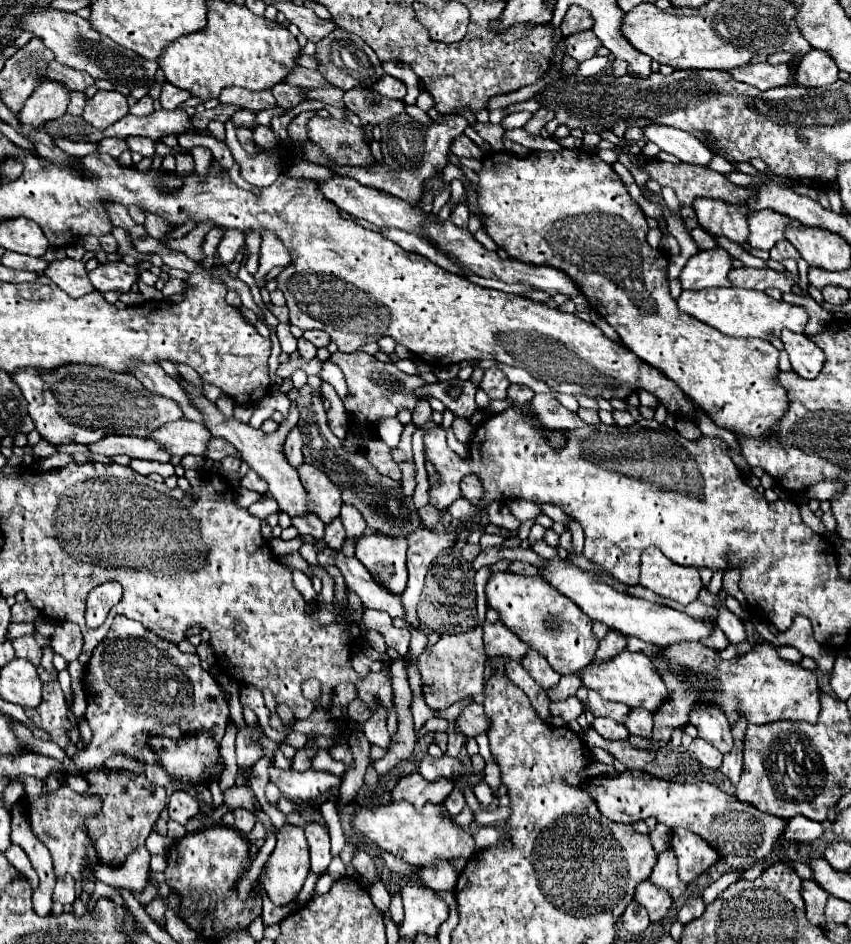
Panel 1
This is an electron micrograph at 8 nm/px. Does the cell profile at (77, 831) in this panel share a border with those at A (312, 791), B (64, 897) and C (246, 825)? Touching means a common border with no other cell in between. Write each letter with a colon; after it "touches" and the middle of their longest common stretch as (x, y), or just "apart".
A: apart
B: touches (71, 876)
C: apart

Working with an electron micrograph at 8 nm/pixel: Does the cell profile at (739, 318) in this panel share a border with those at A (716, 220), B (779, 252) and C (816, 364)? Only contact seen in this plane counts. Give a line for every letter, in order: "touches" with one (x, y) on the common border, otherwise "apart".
A: apart
B: apart
C: touches (790, 331)

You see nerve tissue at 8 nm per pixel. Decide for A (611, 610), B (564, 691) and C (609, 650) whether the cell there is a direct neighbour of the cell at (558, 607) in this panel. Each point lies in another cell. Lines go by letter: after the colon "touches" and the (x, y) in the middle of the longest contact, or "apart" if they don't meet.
A: touches (566, 596)
B: touches (569, 673)
C: touches (595, 652)

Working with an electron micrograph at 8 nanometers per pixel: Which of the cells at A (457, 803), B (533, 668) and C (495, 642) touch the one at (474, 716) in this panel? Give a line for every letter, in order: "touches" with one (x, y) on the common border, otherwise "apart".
A: apart
B: apart
C: apart

